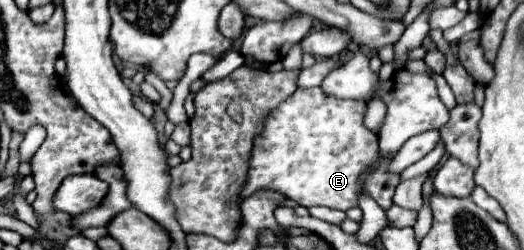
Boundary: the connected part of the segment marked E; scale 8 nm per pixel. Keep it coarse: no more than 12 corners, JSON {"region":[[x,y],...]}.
{"region":[[297,88],[255,138],[241,200],[387,210],[399,174],[363,100]]}

